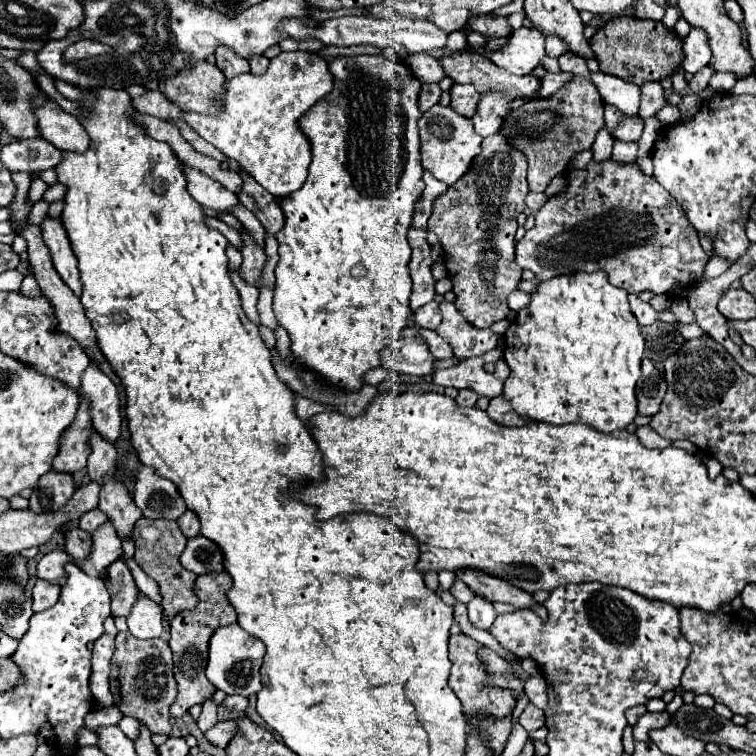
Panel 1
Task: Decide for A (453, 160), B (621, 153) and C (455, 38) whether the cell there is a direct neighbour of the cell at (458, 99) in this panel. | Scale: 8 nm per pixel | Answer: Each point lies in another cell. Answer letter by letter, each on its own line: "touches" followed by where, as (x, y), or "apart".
A: touches (458, 113)
B: apart
C: apart

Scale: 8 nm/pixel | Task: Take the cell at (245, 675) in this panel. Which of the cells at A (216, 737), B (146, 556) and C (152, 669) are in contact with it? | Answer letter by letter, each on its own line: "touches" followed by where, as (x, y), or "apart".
A: apart
B: apart
C: apart

